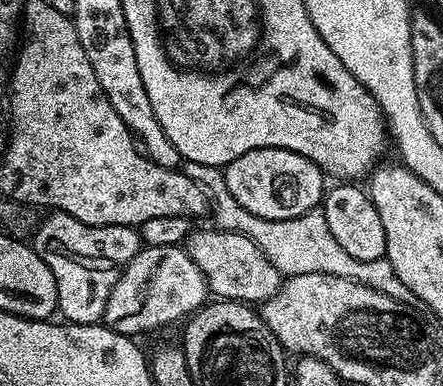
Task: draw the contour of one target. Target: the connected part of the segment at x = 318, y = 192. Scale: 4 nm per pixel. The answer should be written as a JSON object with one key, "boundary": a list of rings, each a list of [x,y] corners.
{"boundary":[[[260,148],[244,152],[224,168],[228,192],[236,196],[236,201],[248,212],[264,216],[264,220],[288,220],[315,209],[324,197],[324,171],[316,163],[288,152],[284,148]]]}

